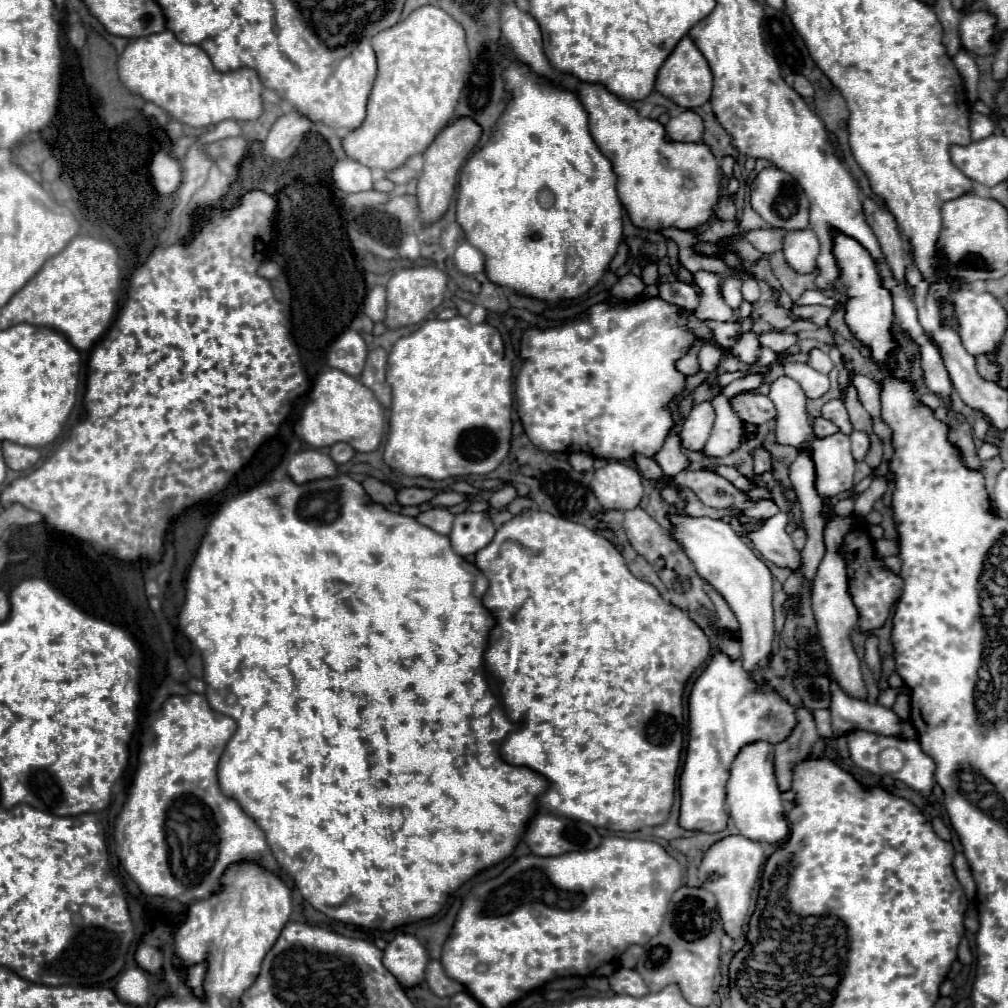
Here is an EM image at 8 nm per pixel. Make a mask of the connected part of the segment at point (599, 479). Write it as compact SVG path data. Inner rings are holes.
M621 462L597 468L591 480L591 490L607 510L631 510L639 506L643 496L639 472Z

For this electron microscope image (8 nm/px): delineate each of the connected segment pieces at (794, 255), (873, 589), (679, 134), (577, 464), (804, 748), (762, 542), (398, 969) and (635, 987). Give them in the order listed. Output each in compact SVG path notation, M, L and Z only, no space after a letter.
M797 230L787 232L787 242L783 246L783 254L787 264L799 274L811 274L817 270L819 256L819 240L813 230Z
M853 530L845 538L843 544L859 544L859 556L857 556L855 550L845 550L847 560L849 560L849 566L847 566L849 594L853 596L853 602L857 606L857 610L859 610L859 628L863 632L869 632L873 628L879 628L887 620L889 608L891 608L893 602L897 602L903 582L901 582L899 576L895 576L889 568L885 568L881 562L877 562L873 558L873 546L871 546L871 540L869 540L865 530Z
M683 110L679 116L671 118L665 128L669 140L677 142L697 142L703 136L703 120L693 110Z
M571 452L569 454L569 464L577 470L577 472L585 472L593 468L593 456L587 452Z
M803 706L795 708L797 724L793 732L779 744L775 744L775 774L779 782L779 790L791 788L791 766L809 756L813 744L819 734L815 728L815 718Z
M779 512L757 528L749 528L749 538L753 540L759 554L781 568L795 570L799 566L799 550L795 548L791 536L785 532L787 514Z
M397 934L383 952L385 968L403 988L415 988L425 980L427 962L429 954L425 946L411 934Z
M619 968L615 974L609 976L609 984L611 984L611 990L617 992L617 994L645 996L649 992L647 984L643 982L643 978L641 978L641 974L637 970Z

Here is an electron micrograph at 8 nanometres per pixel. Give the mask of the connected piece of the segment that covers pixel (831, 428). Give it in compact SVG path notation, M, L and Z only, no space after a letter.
M815 418L813 420L813 428L815 428L817 436L829 436L829 434L837 432L837 426L827 418Z

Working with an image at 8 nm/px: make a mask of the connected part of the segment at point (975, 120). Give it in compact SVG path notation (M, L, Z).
M971 114L971 140L979 140L979 138L987 138L993 134L995 130L995 122L989 118L989 116L983 116L983 114Z

